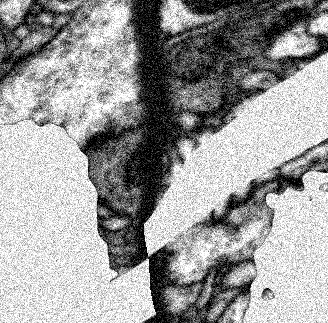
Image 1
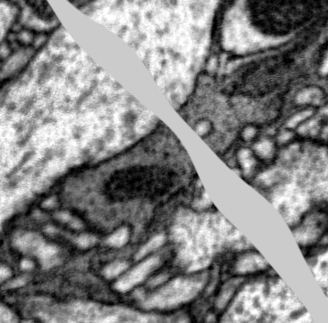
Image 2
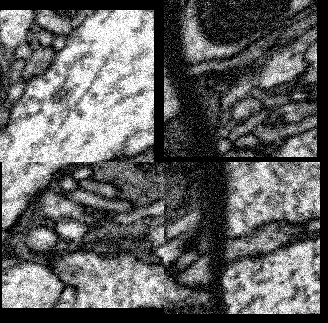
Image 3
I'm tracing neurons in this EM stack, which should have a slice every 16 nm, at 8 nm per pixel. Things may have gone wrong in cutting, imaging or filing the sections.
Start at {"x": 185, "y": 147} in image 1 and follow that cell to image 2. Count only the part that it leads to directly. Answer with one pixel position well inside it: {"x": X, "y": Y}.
{"x": 247, "y": 160}

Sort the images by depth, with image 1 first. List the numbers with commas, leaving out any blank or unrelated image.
1, 2, 3

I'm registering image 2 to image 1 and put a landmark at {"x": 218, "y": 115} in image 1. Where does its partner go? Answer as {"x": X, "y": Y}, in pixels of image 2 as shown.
{"x": 273, "y": 126}

